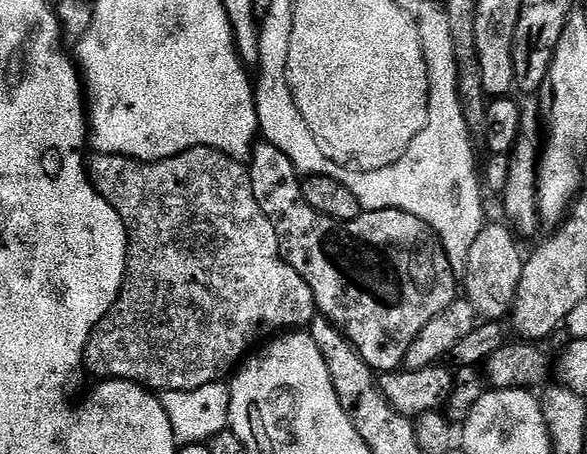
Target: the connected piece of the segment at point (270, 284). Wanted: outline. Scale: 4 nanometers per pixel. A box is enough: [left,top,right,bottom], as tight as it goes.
[82,149,317,393]

